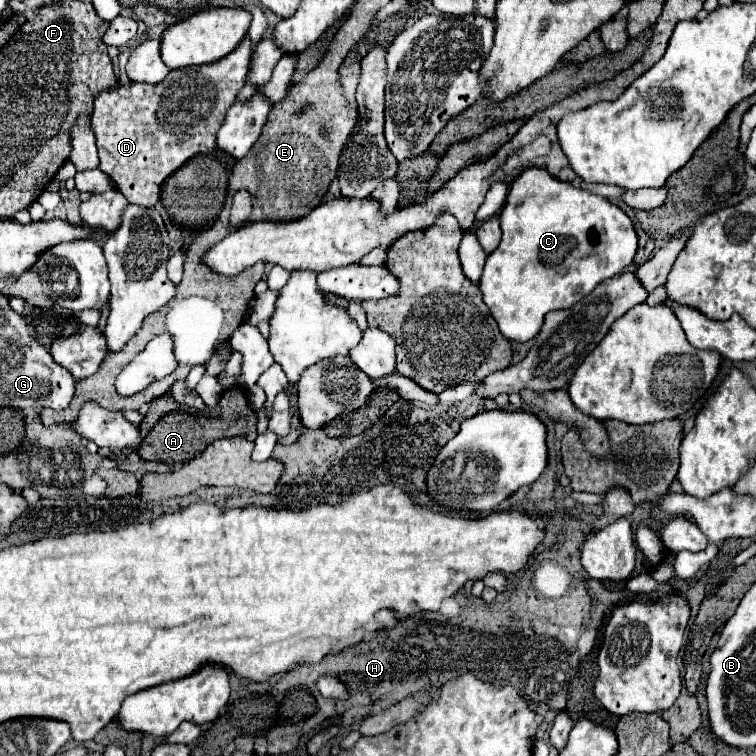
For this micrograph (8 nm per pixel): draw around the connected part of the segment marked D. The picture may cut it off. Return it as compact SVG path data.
M245 36L241 44L233 52L229 52L229 56L213 64L171 70L161 84L149 86L141 82L131 82L127 86L119 86L117 90L99 92L91 116L91 130L95 132L99 160L101 160L99 168L115 182L117 190L129 202L141 206L153 206L159 200L161 184L167 176L171 176L195 154L209 154L215 150L217 130L221 128L221 122L225 120L225 114L231 108L231 104L237 100L239 90L245 86L245 76L249 72L249 58L251 58L251 38Z

